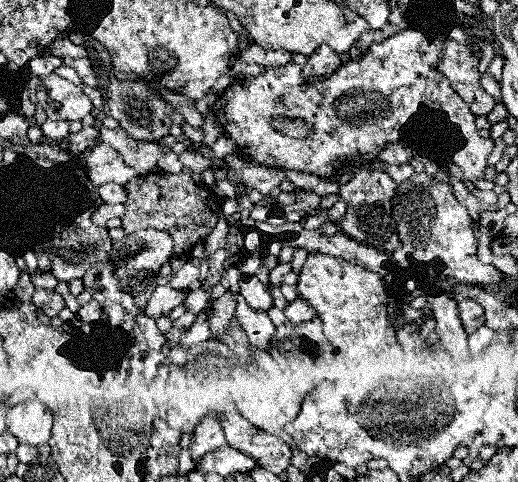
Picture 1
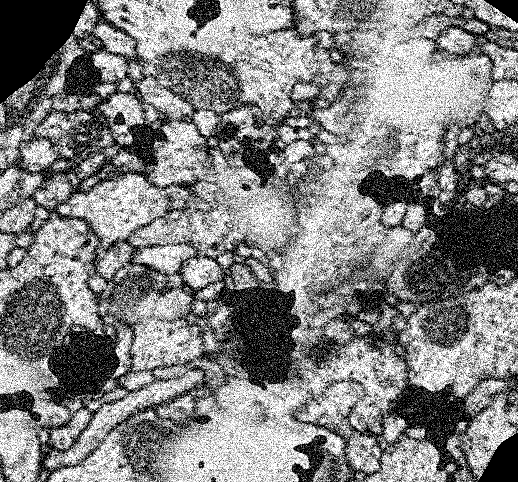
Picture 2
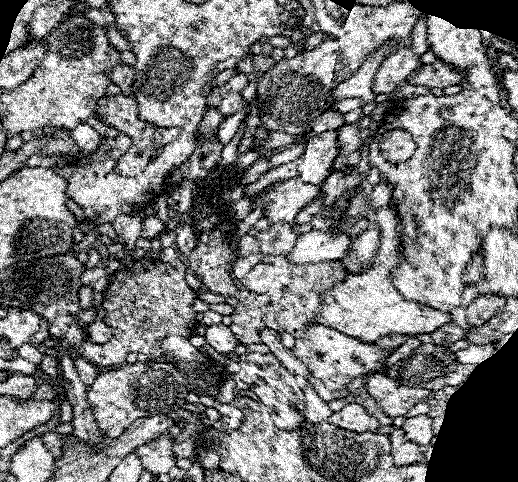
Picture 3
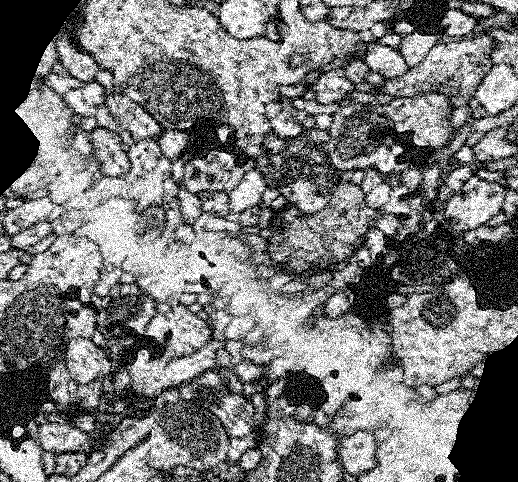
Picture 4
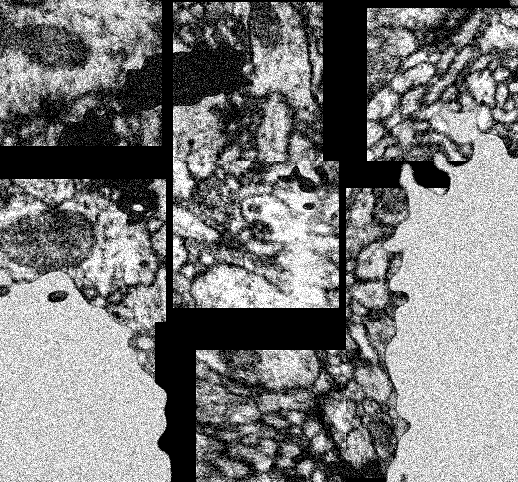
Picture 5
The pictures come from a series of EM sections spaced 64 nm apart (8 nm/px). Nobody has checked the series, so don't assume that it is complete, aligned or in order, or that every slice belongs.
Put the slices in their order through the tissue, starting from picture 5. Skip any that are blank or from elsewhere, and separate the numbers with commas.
5, 1, 4, 2, 3

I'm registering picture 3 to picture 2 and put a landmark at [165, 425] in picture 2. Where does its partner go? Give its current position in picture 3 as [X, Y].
[275, 123]

